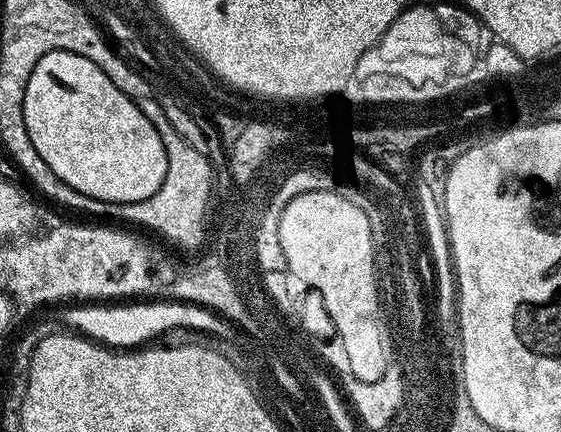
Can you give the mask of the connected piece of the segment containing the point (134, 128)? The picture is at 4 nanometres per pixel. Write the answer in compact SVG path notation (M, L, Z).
M46 53L30 74L25 91L26 132L38 155L50 165L57 177L78 193L106 203L137 203L154 197L166 177L168 154L158 129L142 113L140 103L119 89L119 82L106 77L94 61L78 53Z

